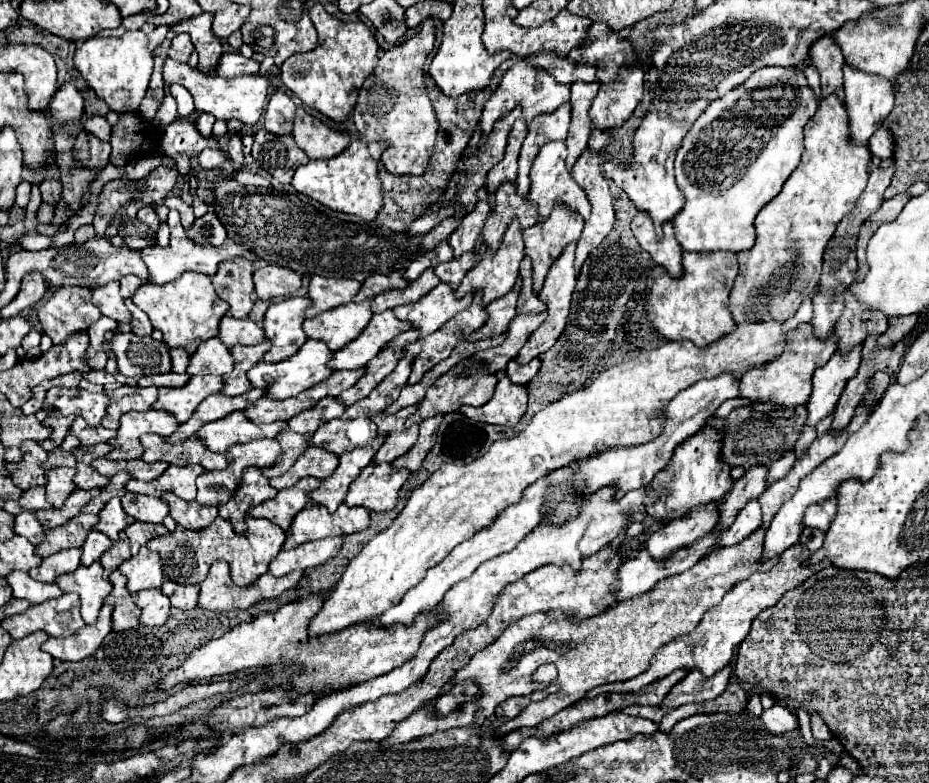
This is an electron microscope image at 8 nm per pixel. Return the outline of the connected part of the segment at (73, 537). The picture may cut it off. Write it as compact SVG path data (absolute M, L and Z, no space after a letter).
M77 514L63 526L51 528L45 532L45 540L35 548L35 554L45 558L65 548L81 548L87 534L97 524L97 516L93 514Z

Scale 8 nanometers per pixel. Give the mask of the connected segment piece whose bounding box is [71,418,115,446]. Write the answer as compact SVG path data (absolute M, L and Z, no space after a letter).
M75 418L71 424L71 432L79 438L79 442L83 446L91 446L91 444L99 444L99 442L107 442L115 436L113 430L105 430L103 426L91 428L83 418Z

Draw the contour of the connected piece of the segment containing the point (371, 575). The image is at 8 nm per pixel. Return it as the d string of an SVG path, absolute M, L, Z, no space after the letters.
M843 66L845 72L845 106L837 100L837 96L823 98L819 102L819 110L813 116L813 120L805 126L805 152L801 158L799 168L791 174L789 182L785 182L781 194L777 194L755 218L755 230L757 230L757 242L755 246L739 254L739 264L743 262L743 270L739 270L739 276L735 280L735 288L731 290L731 314L735 318L735 330L731 334L725 334L725 338L713 342L713 346L697 348L693 342L667 342L661 348L639 352L637 358L631 358L629 362L617 364L605 372L601 372L589 386L583 390L577 390L573 394L563 396L559 402L553 402L545 406L541 412L533 416L529 426L517 434L515 438L505 438L495 442L487 454L481 458L457 466L457 464L443 464L437 472L431 474L429 480L425 480L423 486L413 490L407 506L399 512L399 516L393 520L393 524L377 534L347 566L343 572L343 578L337 582L337 586L327 594L327 600L321 608L321 612L311 620L309 634L321 636L329 632L339 632L351 624L367 622L371 618L379 618L387 608L401 602L403 594L417 586L429 568L439 564L457 544L465 542L469 536L477 534L479 530L487 528L493 518L505 510L507 506L521 500L523 490L533 484L537 478L543 478L545 474L557 470L557 466L565 466L567 462L573 462L577 458L587 458L595 454L597 442L603 442L607 448L617 446L629 446L637 442L649 442L649 438L655 438L661 434L661 422L653 418L669 398L675 398L681 390L693 386L695 382L703 378L715 378L723 372L733 374L735 378L741 378L749 368L761 366L777 358L787 338L781 334L783 322L787 322L789 316L793 316L801 302L817 288L819 276L821 276L821 264L823 264L823 252L829 242L829 238L835 232L837 222L853 210L859 194L863 192L867 184L867 162L871 158L871 152L867 148L867 142L871 134L885 122L889 112L893 110L893 86L887 78L865 74L861 70L855 70L851 66Z

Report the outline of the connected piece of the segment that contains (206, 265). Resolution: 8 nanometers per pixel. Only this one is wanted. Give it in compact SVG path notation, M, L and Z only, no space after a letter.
M169 210L167 217L167 224L170 227L170 244L161 248L161 246L153 246L153 248L147 248L143 250L143 260L149 268L149 274L151 274L151 282L155 284L167 284L171 280L177 280L183 272L187 270L195 270L195 272L201 272L201 274L207 274L207 276L213 276L217 272L217 266L221 262L227 262L227 260L233 260L233 258L245 258L249 262L255 262L259 260L257 254L245 250L241 244L233 242L233 240L227 240L225 244L221 246L201 246L197 242L193 242L187 234L185 234L185 228L181 226L180 215L177 210Z

